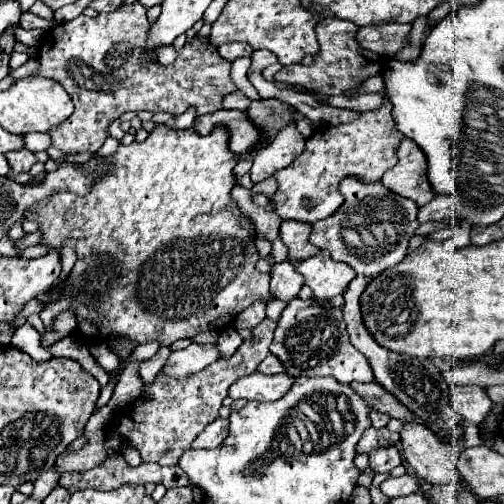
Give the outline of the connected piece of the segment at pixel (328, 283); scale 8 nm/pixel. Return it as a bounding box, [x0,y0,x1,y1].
[297,250,357,298]

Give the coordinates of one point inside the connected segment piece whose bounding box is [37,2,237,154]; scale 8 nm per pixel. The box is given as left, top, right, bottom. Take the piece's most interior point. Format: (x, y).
(97, 60)

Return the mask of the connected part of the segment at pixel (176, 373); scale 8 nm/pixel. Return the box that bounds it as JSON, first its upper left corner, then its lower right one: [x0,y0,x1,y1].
[163,342,221,378]

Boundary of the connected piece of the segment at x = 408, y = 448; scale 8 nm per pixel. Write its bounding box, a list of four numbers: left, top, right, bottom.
[401,424,461,486]

